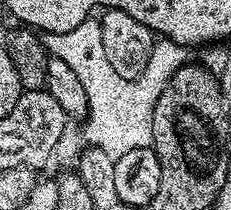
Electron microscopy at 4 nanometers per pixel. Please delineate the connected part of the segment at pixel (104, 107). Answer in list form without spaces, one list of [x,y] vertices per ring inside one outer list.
[[[88,17],[84,21],[80,21],[80,25],[76,25],[76,29],[68,29],[68,33],[41,32],[40,38],[47,52],[53,58],[67,63],[72,69],[72,73],[76,73],[80,85],[84,85],[84,97],[86,98],[84,126],[86,126],[87,139],[85,142],[89,146],[104,149],[104,153],[108,153],[108,157],[116,160],[124,157],[124,153],[129,153],[131,149],[144,149],[153,144],[152,113],[154,106],[164,85],[187,62],[187,48],[173,43],[171,39],[159,38],[148,57],[148,65],[144,65],[144,69],[133,77],[127,77],[119,68],[112,65],[112,61],[108,61],[108,57],[104,53],[104,45],[100,41],[97,22],[93,18]]]

